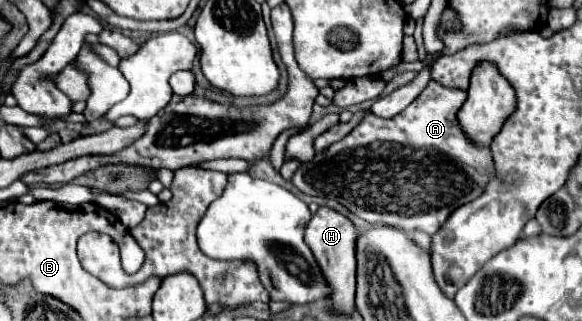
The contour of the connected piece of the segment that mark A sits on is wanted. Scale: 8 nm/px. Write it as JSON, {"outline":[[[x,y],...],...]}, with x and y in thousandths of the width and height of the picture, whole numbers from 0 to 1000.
{"outline":[[[742,246],[732,277],[680,364],[656,371],[629,352],[588,439],[567,452],[567,464],[553,477],[543,477],[536,502],[519,508],[502,551],[502,570],[526,607],[564,607],[632,695],[677,701],[698,726],[722,713],[742,732],[784,645],[821,620],[838,564],[852,551],[842,458],[818,458],[787,389],[784,358],[797,315],[801,283],[766,277]]]}

